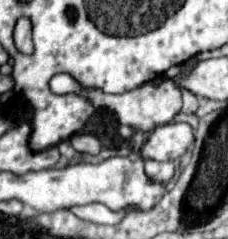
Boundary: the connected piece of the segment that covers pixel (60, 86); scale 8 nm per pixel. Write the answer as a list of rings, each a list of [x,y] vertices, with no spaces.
[[[56,74],[52,80],[50,80],[50,90],[54,94],[70,94],[70,92],[80,92],[82,94],[82,88],[72,80],[72,76],[68,74]]]

